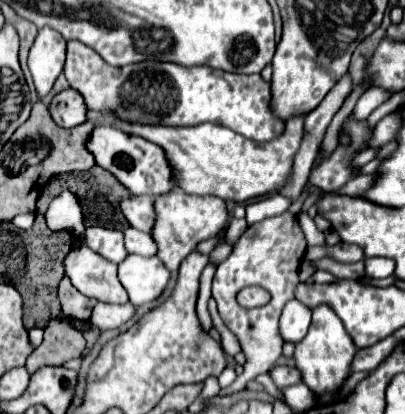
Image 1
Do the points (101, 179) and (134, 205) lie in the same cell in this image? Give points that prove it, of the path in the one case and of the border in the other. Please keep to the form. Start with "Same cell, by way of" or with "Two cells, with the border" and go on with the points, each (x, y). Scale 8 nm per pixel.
Two cells, with the border (129, 227), (129, 222), (124, 218), (124, 215), (121, 213), (119, 205), (121, 199), (127, 198), (130, 195)

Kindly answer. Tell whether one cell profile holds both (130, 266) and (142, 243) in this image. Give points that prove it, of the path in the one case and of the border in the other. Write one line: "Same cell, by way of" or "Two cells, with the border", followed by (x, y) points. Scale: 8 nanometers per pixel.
Two cells, with the border (129, 253), (149, 257), (156, 255)

